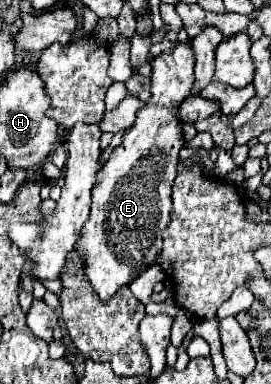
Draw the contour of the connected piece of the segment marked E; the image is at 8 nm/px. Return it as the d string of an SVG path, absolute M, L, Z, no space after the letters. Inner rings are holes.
M176 43L172 53L162 53L152 61L152 97L146 105L136 113L136 123L132 129L124 133L122 145L118 145L106 165L98 171L98 183L92 189L92 207L90 217L84 223L84 231L80 243L76 245L82 261L84 273L92 287L96 289L102 301L110 301L114 293L130 285L148 265L148 261L156 261L162 251L162 231L168 227L172 217L172 199L170 189L178 175L176 167L180 161L180 149L184 147L182 137L182 121L176 117L180 103L190 95L194 85L194 51L190 43Z

